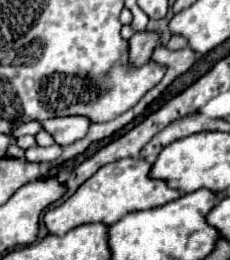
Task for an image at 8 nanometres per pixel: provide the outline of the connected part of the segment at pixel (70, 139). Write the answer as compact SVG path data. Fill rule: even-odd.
M56 117L56 119L46 119L40 125L54 137L58 145L70 145L86 135L90 121L86 121L86 117Z

